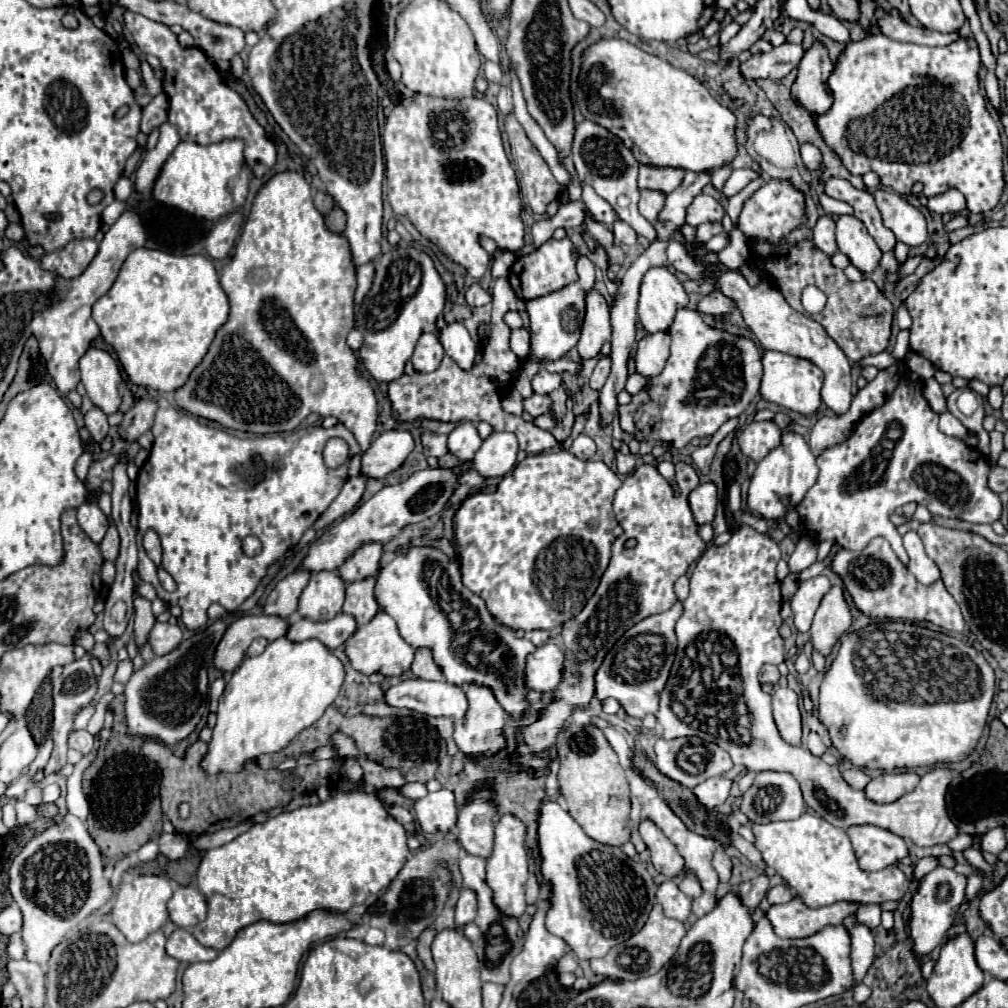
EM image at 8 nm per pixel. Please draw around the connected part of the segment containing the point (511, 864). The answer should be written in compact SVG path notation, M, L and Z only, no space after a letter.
M505 814L495 822L495 850L487 860L487 884L493 890L495 904L507 916L519 918L525 912L525 882L527 882L527 850L525 850L525 824L513 816Z

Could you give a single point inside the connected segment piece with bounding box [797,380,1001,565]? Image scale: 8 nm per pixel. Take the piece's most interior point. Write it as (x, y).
(897, 454)

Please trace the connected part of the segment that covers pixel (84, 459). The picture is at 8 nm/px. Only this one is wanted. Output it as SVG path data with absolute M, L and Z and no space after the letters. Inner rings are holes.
M83 452L83 454L81 454L81 458L77 460L75 470L77 470L77 476L79 476L81 480L85 480L85 476L87 476L87 470L89 470L91 462L93 462L93 458L91 458L91 454L89 454L89 452Z

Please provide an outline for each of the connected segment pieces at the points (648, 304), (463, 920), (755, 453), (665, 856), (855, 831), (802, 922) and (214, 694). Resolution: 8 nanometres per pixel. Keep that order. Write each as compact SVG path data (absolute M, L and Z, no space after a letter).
M667 266L649 268L641 280L637 316L647 332L667 330L679 308L685 308L689 296L677 276Z
M469 888L461 890L459 902L457 902L457 910L455 910L455 924L457 930L463 930L465 924L471 924L477 916L477 900L475 900L475 892L471 892Z
M769 420L769 422L751 422L739 432L739 444L741 450L755 462L763 460L773 448L781 444L781 428Z
M651 820L641 822L639 832L641 832L643 842L651 850L651 862L653 862L655 870L665 874L667 878L679 876L685 868L685 860L679 856L677 848L663 836L663 832L659 832L659 828L655 828L655 824L651 824Z
M851 826L845 832L863 870L883 870L907 856L905 840L879 826Z
M799 898L787 904L771 906L767 910L767 920L781 938L807 938L823 930L825 926L839 926L845 916L857 910L857 904L839 902L823 908L807 908Z
M218 678L212 684L210 684L210 689L209 689L209 694L208 694L210 712L212 713L217 712L218 701L224 692L225 685L226 683L223 678Z

